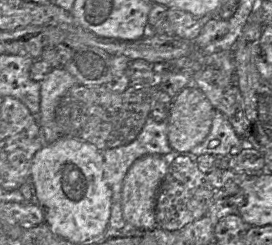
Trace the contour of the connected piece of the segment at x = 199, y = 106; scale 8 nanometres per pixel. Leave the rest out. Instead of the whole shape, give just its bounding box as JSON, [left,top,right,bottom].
[168,87,214,154]

